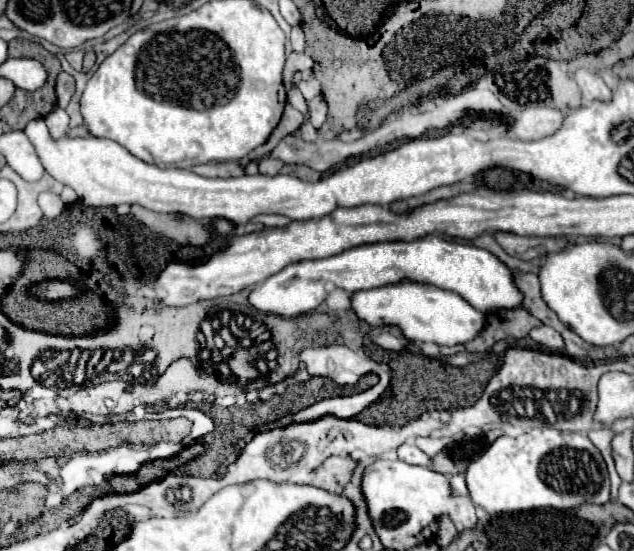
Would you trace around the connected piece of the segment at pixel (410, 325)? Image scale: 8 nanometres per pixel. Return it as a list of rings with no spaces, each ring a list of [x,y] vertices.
[[[400,282],[374,290],[360,290],[352,296],[352,308],[358,318],[370,326],[396,326],[410,342],[434,342],[438,346],[466,344],[484,328],[484,312],[472,308],[462,296],[428,284]]]

